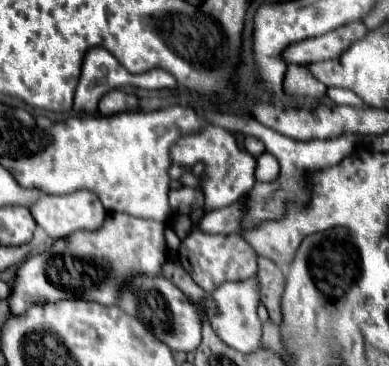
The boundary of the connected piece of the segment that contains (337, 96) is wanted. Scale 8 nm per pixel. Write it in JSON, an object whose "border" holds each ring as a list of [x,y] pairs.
{"border":[[[328,88],[328,98],[330,98],[336,106],[354,106],[354,104],[362,104],[362,106],[366,108],[364,100],[362,100],[360,96],[356,96],[352,90],[344,90],[344,88]]]}

